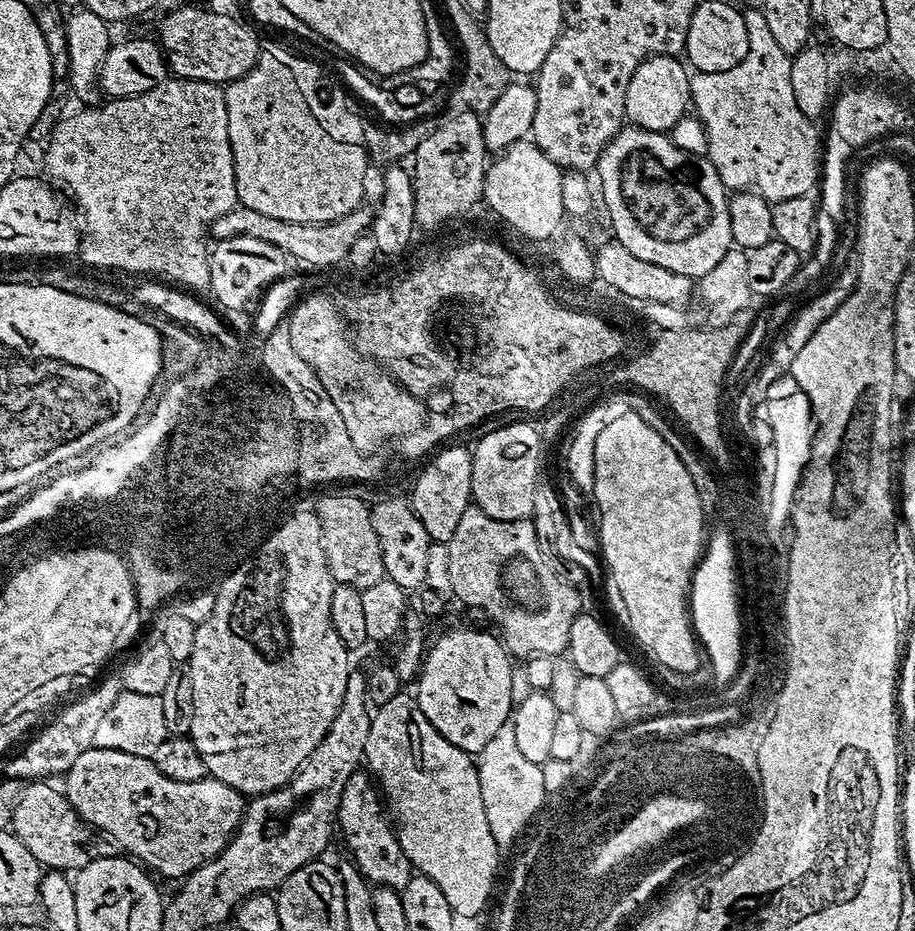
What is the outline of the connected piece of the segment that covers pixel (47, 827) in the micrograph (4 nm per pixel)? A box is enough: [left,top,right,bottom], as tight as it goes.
[12,780,118,872]

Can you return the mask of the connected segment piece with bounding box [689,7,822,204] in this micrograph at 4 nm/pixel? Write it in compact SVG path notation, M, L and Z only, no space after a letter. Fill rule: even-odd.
M745 7L742 14L747 36L747 52L743 62L728 71L696 72L689 77L689 101L707 134L706 158L718 170L729 191L750 192L769 204L809 195L820 178L822 146L816 126L802 114L794 99L790 83L791 57L781 50L771 36L770 26L761 9Z

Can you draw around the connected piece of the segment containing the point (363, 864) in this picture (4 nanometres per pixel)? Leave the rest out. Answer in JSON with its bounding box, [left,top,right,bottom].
[338,770,414,890]

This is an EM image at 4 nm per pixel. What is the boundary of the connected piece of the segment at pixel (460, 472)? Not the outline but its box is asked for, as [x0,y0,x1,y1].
[410,446,473,543]

